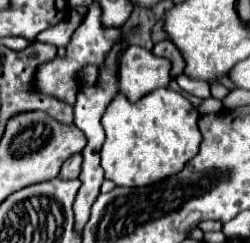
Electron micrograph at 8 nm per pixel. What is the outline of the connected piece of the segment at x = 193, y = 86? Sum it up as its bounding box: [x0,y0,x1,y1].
[177,74,211,100]

